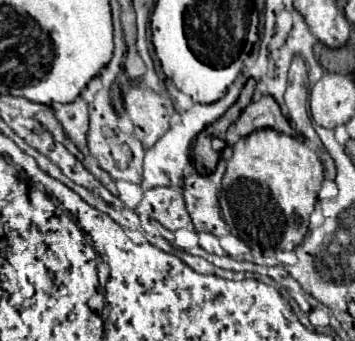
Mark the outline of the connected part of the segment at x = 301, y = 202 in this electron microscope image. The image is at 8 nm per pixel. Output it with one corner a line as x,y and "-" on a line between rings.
270,128
240,138
232,146
232,150
234,154
228,160
228,168
222,180
222,194
220,194
222,216
230,232
236,238
244,240
250,248
258,244
262,250
294,250
294,246
298,246
308,232
308,216
310,212
314,212
314,206
318,202
318,192
324,182
324,166
318,160
316,152
308,148
304,142
274,132

